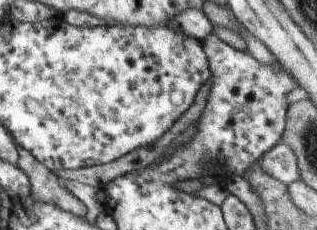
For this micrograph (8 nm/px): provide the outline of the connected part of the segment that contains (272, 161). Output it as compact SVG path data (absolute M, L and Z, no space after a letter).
M281 140L259 158L260 169L272 179L289 184L300 179L293 151Z

